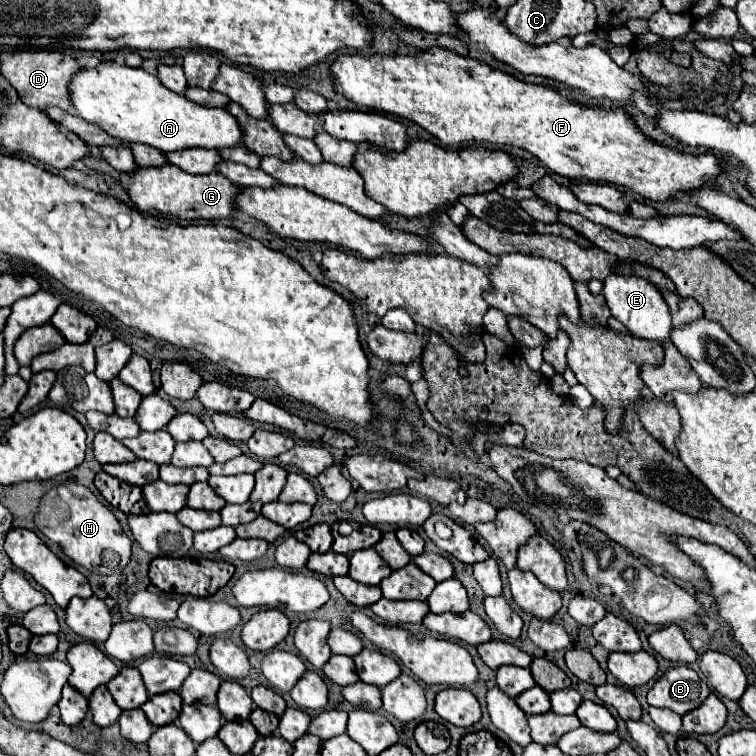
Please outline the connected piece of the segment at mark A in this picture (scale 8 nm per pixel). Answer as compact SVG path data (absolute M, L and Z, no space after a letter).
M103 62L95 68L81 68L69 82L69 98L83 120L97 124L109 136L131 144L141 142L161 152L183 148L229 148L241 142L241 128L225 108L203 108L185 96L167 90L157 76L143 68L129 68L117 62Z

